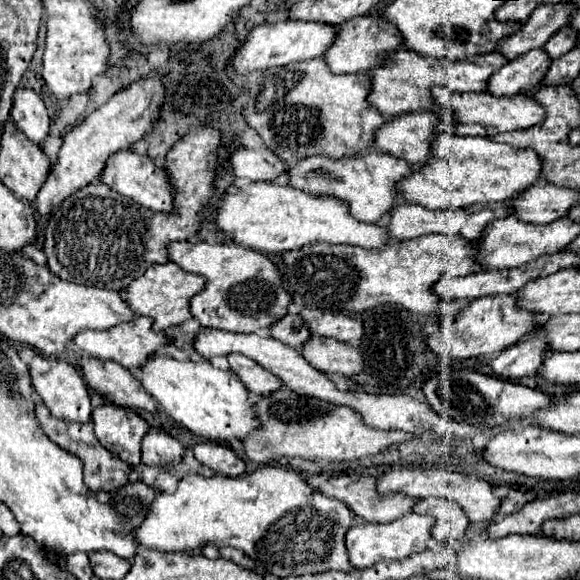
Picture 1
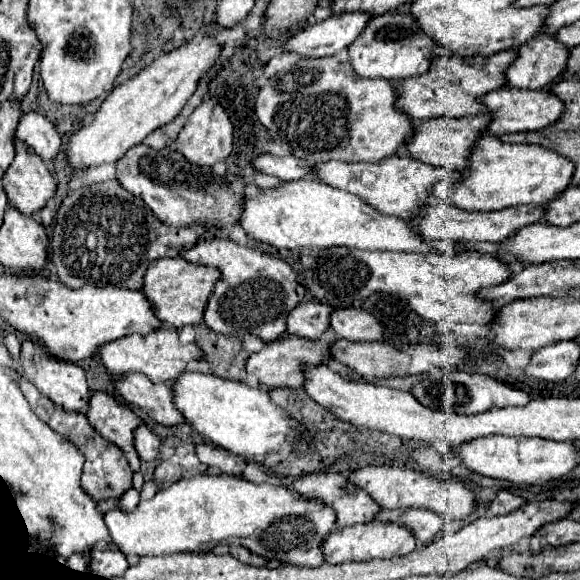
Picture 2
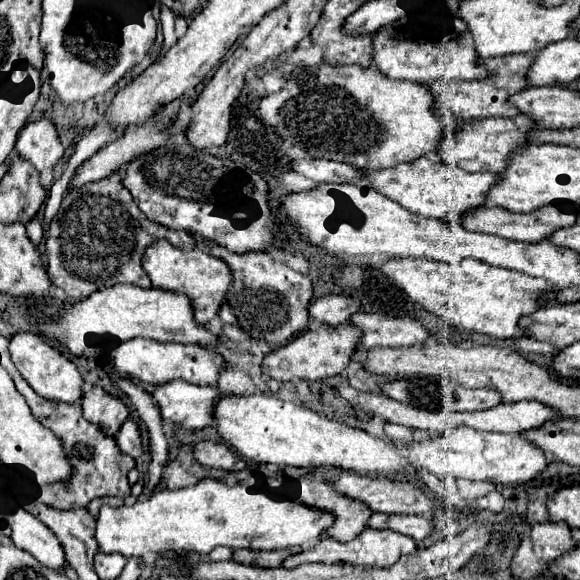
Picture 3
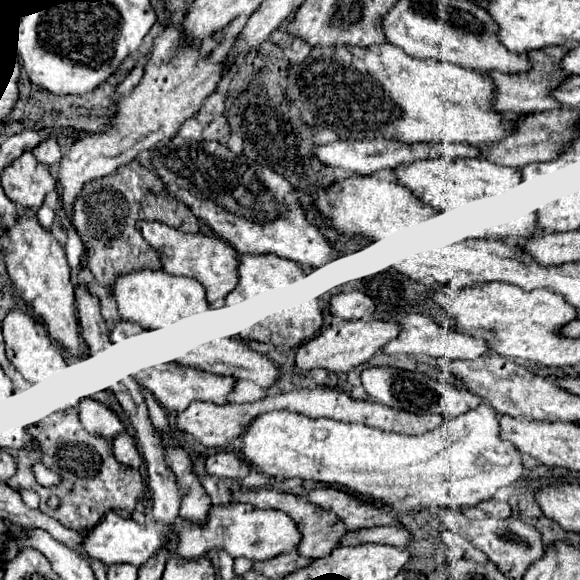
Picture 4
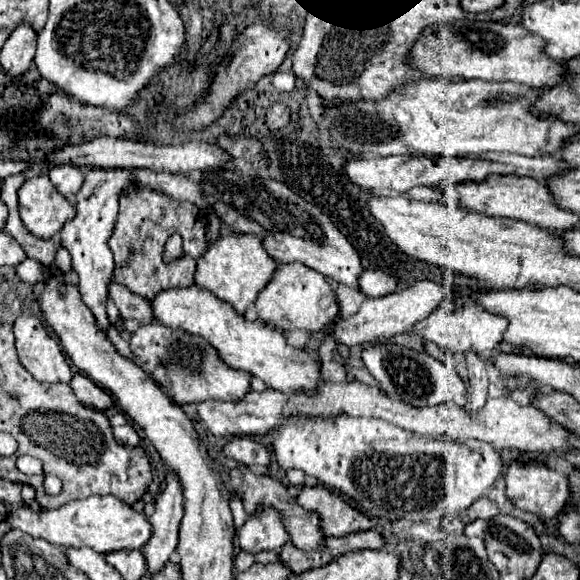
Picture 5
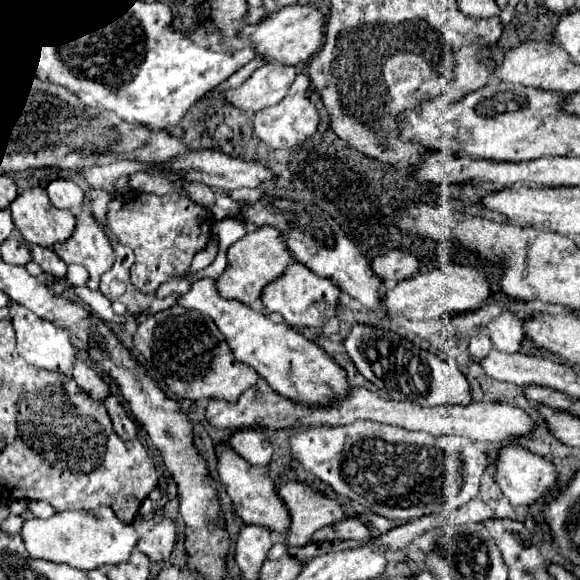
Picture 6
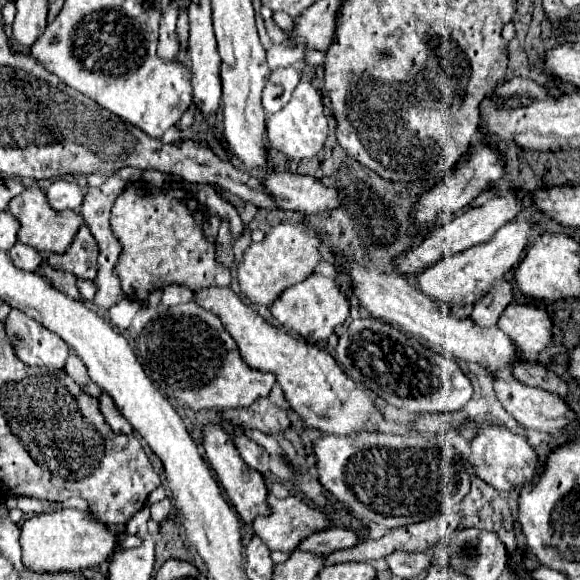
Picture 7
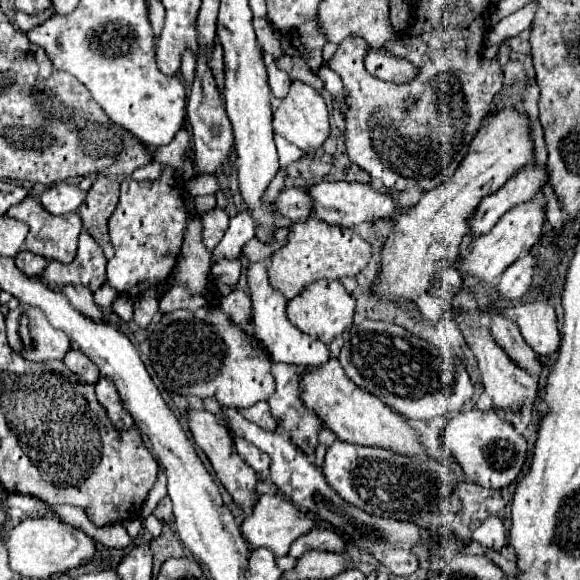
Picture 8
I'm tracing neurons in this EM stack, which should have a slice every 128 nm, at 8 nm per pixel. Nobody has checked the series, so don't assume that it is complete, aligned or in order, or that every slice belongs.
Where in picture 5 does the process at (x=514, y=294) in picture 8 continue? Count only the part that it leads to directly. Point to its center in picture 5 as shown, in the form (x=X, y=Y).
(x=478, y=377)

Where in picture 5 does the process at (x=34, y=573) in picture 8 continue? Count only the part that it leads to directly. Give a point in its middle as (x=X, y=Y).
(x=106, y=524)

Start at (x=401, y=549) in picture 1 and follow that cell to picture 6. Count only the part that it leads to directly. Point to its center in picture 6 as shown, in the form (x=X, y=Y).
(x=329, y=573)

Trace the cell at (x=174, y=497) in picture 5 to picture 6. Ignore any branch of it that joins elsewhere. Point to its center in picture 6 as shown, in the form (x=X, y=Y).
(x=158, y=544)

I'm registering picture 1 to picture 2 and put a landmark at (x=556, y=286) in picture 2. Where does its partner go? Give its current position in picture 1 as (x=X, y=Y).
(x=555, y=279)

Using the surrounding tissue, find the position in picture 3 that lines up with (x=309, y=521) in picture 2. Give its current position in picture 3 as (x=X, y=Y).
(x=316, y=519)

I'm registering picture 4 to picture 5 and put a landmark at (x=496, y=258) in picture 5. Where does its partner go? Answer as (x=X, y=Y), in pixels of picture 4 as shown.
(x=501, y=273)

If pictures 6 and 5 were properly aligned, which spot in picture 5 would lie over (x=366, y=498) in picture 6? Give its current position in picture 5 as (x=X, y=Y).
(x=371, y=510)

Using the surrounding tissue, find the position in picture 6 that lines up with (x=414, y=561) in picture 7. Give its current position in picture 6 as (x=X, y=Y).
(x=414, y=554)

